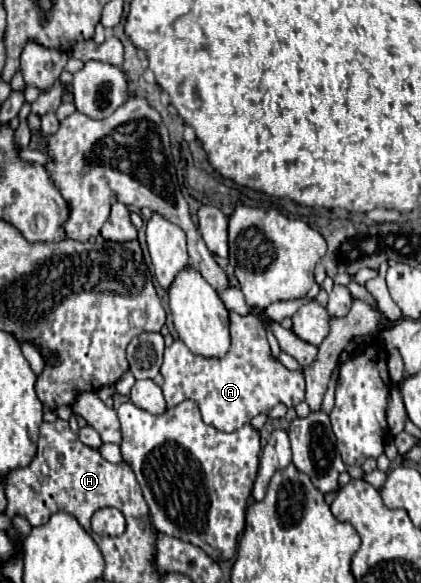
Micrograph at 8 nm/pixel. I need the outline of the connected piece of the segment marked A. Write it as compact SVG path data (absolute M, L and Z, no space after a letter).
M230 314L232 326L232 348L220 358L204 358L192 354L182 340L174 340L170 348L164 350L162 376L164 376L164 398L168 408L180 404L182 400L194 400L200 406L202 420L222 432L234 432L256 414L268 414L278 402L288 408L296 408L304 400L302 372L286 370L278 360L270 356L270 346L266 330L254 316Z

